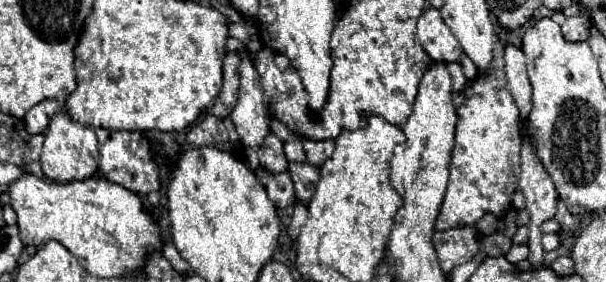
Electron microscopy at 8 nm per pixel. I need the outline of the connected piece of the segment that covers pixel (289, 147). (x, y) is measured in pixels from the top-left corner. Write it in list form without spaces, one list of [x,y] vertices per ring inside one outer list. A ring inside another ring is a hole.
[[[293,140],[289,144],[285,144],[285,156],[287,156],[287,162],[305,162],[305,150],[301,146],[299,140]]]

